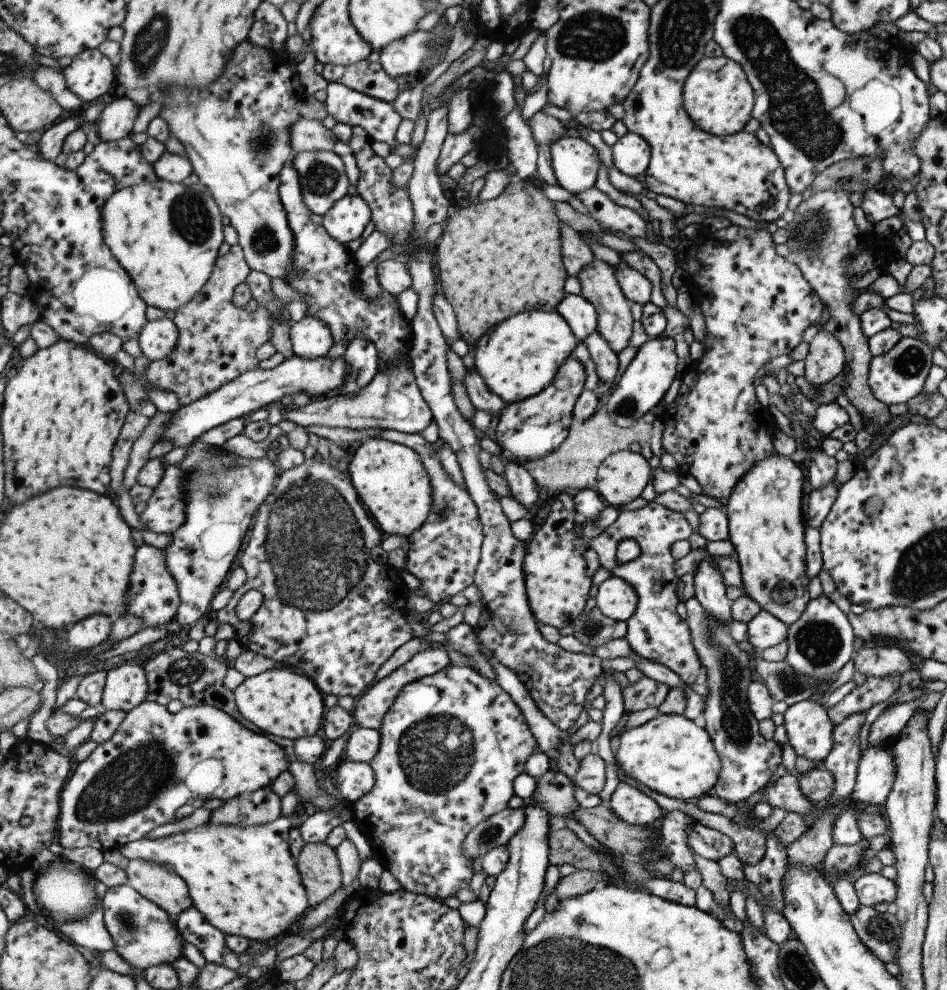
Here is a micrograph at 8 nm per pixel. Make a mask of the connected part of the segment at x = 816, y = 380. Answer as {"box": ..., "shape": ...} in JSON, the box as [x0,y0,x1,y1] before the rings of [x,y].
{"box":[803,331,844,387],"shape":[[[817,331],[807,348],[803,358],[803,376],[807,384],[815,387],[824,385],[844,370],[842,346],[829,333]]]}

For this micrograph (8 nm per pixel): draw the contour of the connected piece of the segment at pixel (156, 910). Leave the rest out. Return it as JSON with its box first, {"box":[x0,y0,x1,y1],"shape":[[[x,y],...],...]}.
{"box":[101,884,185,972],"shape":[[[129,884],[108,887],[101,906],[107,931],[115,941],[115,952],[133,968],[145,972],[163,963],[172,965],[183,958],[185,940],[175,919],[135,887]]]}

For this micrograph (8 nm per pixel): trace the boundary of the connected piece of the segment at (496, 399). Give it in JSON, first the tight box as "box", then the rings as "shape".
{"box":[463,364,506,416],"shape":[[[476,364],[472,371],[466,372],[463,382],[477,409],[489,412],[491,416],[497,412],[501,414],[505,410],[506,402],[487,386],[483,375],[477,370]]]}

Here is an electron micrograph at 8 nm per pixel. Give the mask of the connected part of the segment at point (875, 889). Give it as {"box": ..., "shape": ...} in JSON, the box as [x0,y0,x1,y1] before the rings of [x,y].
{"box":[852,873,896,907],"shape":[[[856,873],[852,877],[858,901],[864,907],[873,907],[881,902],[893,906],[896,897],[895,883],[879,873]]]}

